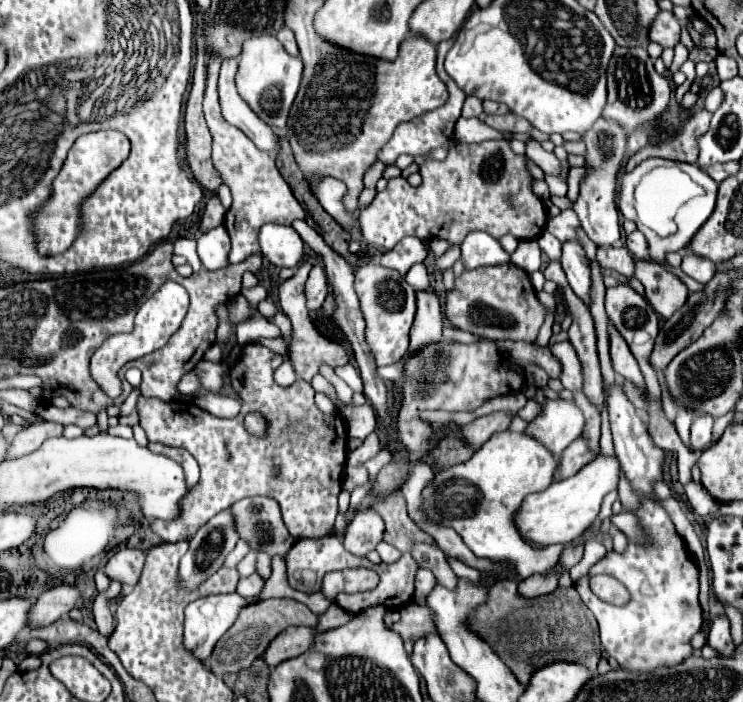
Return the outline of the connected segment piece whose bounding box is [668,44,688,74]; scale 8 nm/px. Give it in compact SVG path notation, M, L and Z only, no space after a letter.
M678 44L676 48L674 48L674 62L672 62L672 66L668 68L672 74L676 74L678 70L680 70L680 66L686 62L686 56L688 56L688 50L684 48L684 44Z

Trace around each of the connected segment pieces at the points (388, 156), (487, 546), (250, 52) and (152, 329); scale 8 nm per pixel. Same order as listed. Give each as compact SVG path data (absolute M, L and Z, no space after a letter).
M444 40L444 42L440 42L440 44L438 44L438 56L436 56L436 72L438 72L438 76L442 78L442 82L448 86L448 100L446 100L446 104L440 106L440 108L434 108L432 112L426 112L426 114L422 114L422 116L410 120L410 122L402 122L402 124L394 130L392 140L378 152L378 160L386 162L386 164L394 164L400 154L428 154L430 150L434 150L434 148L438 148L438 146L444 146L446 142L452 142L454 124L456 124L456 120L460 118L464 100L466 100L466 94L454 84L454 80L452 80L452 78L446 74L446 70L444 70L444 56L446 56L446 52L450 50L452 42L454 42L454 40Z
M510 430L498 432L470 460L436 472L430 486L422 490L422 510L430 522L452 526L476 556L508 562L514 576L546 574L556 566L562 546L532 548L516 532L512 514L528 494L542 492L552 484L556 468L558 458L534 438Z
M258 36L248 38L240 52L238 72L236 72L236 88L240 96L250 104L260 120L264 120L270 128L278 130L286 126L290 106L296 98L302 76L302 60L286 54L284 46L276 36Z
M168 280L138 310L138 326L130 334L116 334L116 336L108 338L106 344L102 344L94 352L94 356L90 360L90 376L92 376L92 380L96 380L96 384L104 390L104 394L108 398L118 398L122 394L118 370L126 362L136 360L140 356L146 356L146 354L162 348L170 340L174 330L178 330L178 326L182 324L186 310L188 310L188 292L180 284Z

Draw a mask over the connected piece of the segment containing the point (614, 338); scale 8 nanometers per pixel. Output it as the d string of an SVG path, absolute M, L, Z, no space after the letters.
M608 324L608 334L610 334L610 358L612 358L614 372L624 380L634 382L634 386L638 386L640 390L646 390L644 376L638 368L636 358L630 354L626 340L622 336L618 336L618 330L612 324Z

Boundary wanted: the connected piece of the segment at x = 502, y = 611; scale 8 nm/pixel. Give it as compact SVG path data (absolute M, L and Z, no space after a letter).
M514 578L498 580L492 586L482 584L482 588L488 592L488 598L470 614L468 626L490 644L522 684L528 682L542 662L578 662L592 672L596 670L602 654L598 624L574 588L556 588L552 594L532 600L516 594Z

